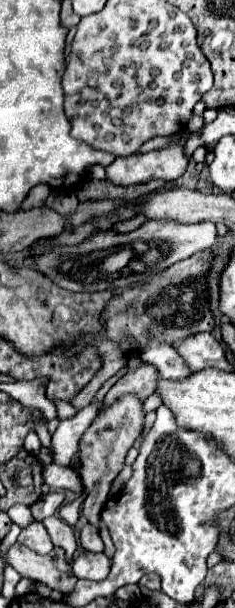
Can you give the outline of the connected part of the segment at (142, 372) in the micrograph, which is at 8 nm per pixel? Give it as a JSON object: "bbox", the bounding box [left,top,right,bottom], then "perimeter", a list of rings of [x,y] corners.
{"bbox":[105,363,157,407],"perimeter":[[[141,363],[137,369],[127,371],[127,375],[111,387],[111,391],[105,395],[105,407],[123,397],[125,393],[137,393],[139,399],[145,401],[157,389],[157,379],[157,367],[153,367],[151,363]]]}

